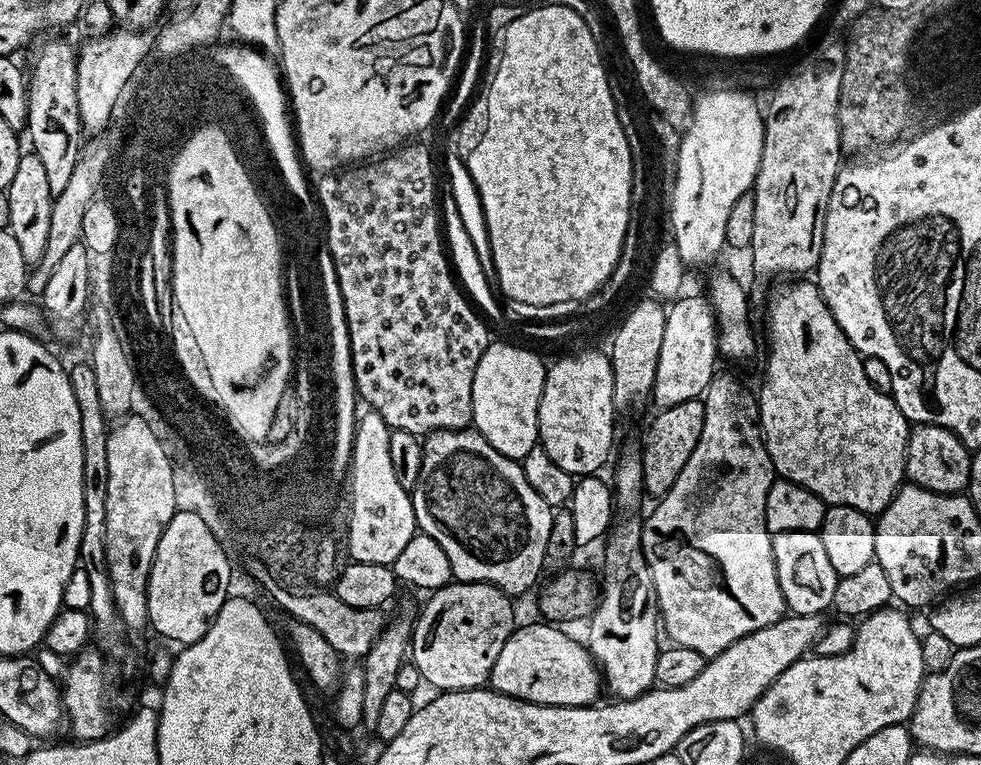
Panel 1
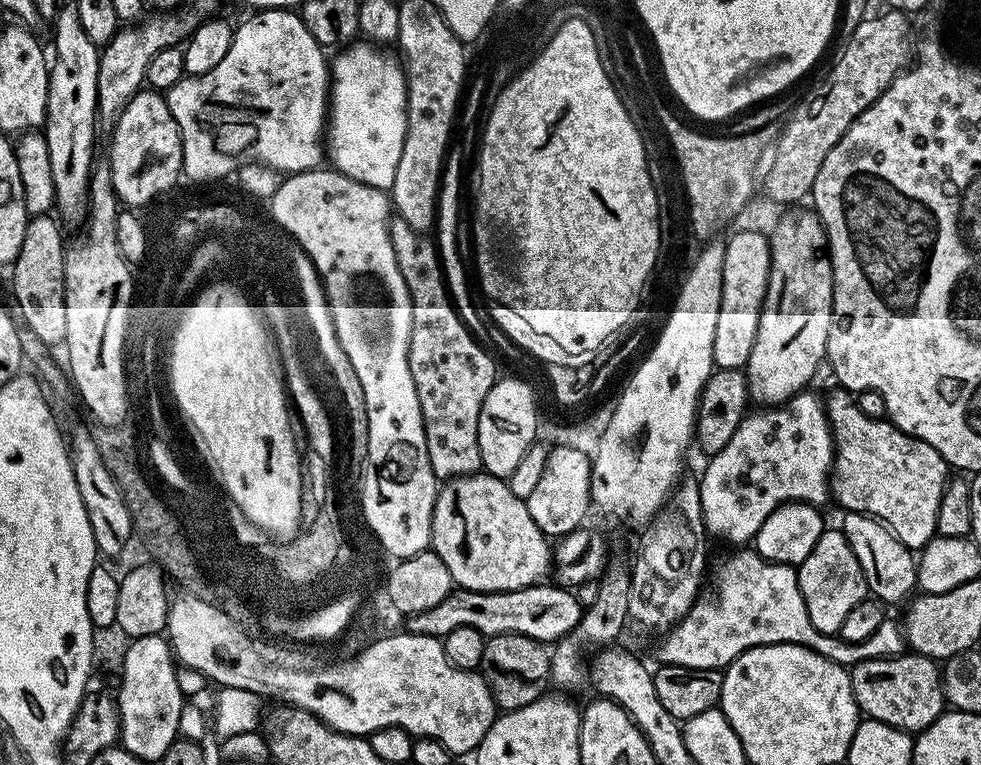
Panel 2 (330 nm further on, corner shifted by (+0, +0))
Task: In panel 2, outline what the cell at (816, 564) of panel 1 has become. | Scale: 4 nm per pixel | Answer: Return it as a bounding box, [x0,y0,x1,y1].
[796,527,870,633]

